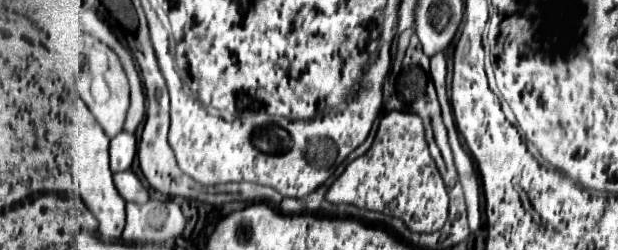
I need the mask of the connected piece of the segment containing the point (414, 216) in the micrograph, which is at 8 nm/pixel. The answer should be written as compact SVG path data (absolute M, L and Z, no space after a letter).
M391 111L381 119L371 149L351 161L341 177L329 187L329 203L355 205L401 219L413 233L435 233L447 221L447 191L429 155L421 117L415 113Z

